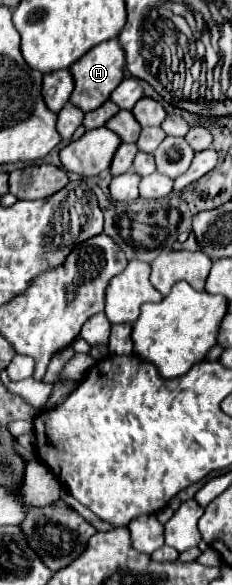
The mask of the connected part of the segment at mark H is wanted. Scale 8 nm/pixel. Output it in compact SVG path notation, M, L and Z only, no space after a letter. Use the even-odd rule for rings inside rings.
M117 39L95 45L91 51L87 51L87 55L83 55L83 59L79 59L79 63L73 63L69 67L69 71L71 71L73 79L75 79L75 89L73 89L69 101L75 107L79 107L81 111L85 111L85 113L97 109L99 105L103 105L109 99L111 91L121 83L123 67L125 67L125 53L119 47Z

